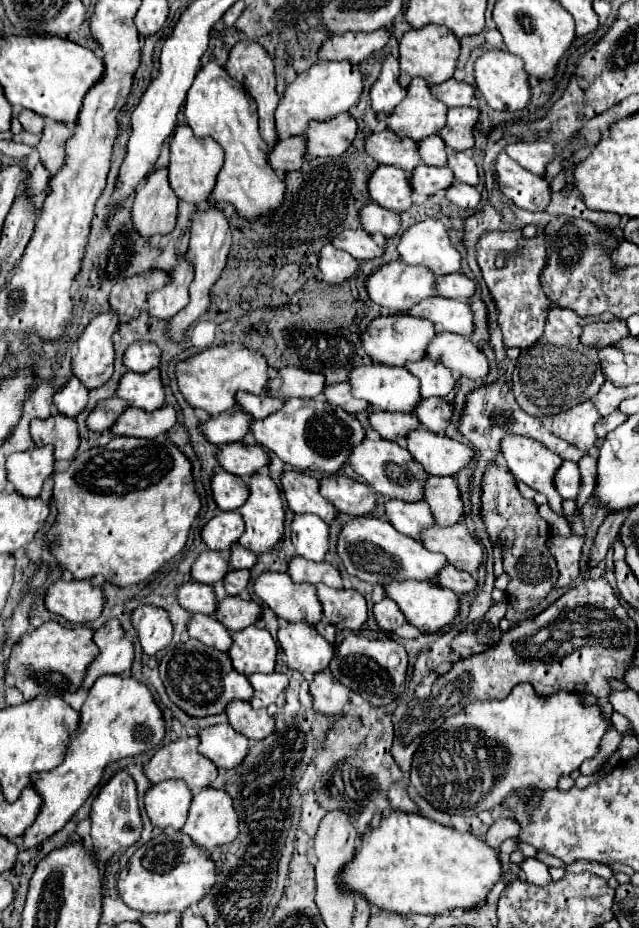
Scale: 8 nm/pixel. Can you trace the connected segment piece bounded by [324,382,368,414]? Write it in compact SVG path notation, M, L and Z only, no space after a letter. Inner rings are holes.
M340 382L340 384L334 384L334 386L326 386L324 396L326 396L328 402L344 408L350 414L358 414L358 412L368 410L368 402L358 400L358 398L352 396L352 388L348 386L348 382Z

